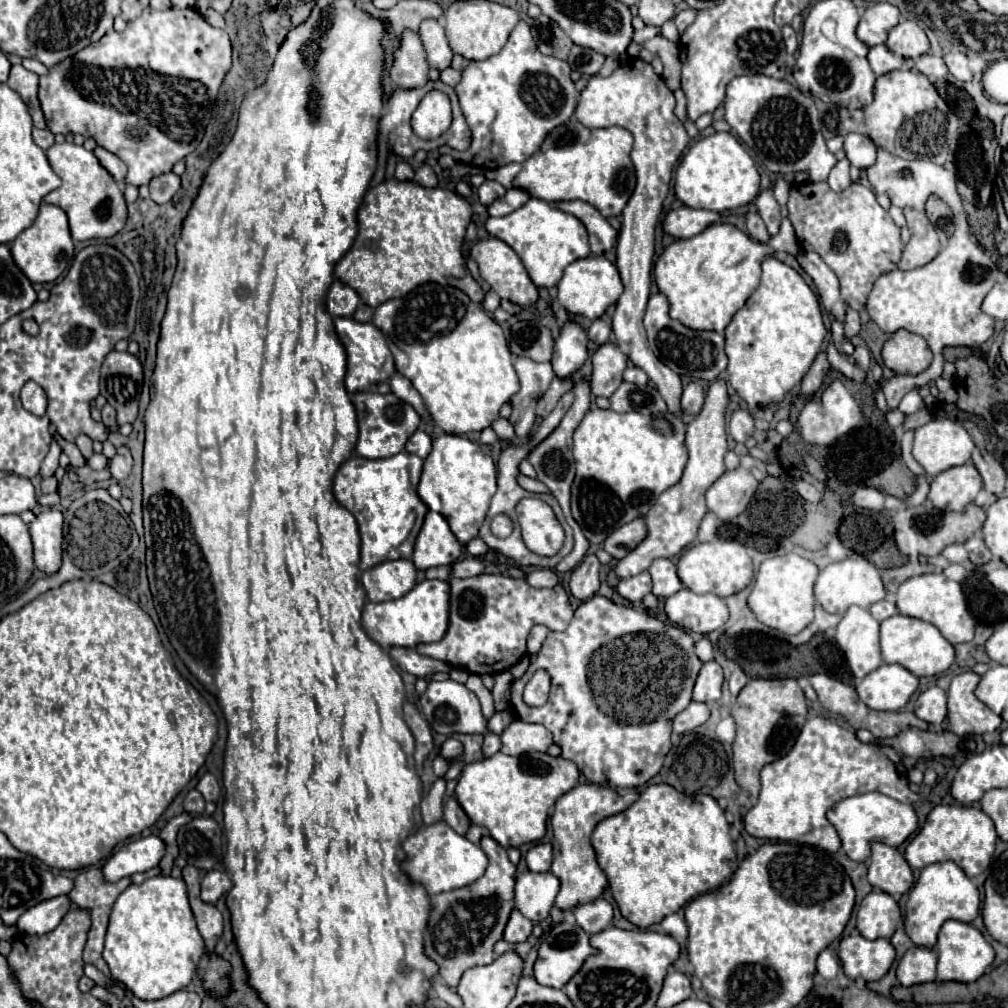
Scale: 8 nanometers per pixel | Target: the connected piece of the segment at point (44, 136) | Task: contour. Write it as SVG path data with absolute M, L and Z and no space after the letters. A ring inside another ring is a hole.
M34 129L32 137L34 137L36 145L42 147L42 149L48 149L48 147L54 145L54 135L48 129Z

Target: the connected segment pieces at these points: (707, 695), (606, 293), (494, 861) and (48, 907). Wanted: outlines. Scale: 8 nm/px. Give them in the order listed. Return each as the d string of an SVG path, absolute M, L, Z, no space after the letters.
M710 661L710 663L704 663L700 673L698 673L698 679L696 679L696 685L694 685L694 701L702 701L702 703L710 703L710 701L716 701L720 699L722 695L722 667L716 663L716 661Z
M590 255L586 259L578 259L564 269L564 275L558 283L558 301L570 315L580 315L586 319L598 319L604 315L608 307L612 307L622 293L620 275L606 257Z
M482 837L480 847L488 857L486 873L472 885L430 897L432 915L424 933L426 955L438 963L440 977L450 987L458 985L466 969L494 961L492 947L498 939L502 939L502 931L514 909L516 867L510 863L506 849L500 847L492 837Z
M58 895L54 899L30 907L24 915L20 916L16 927L26 935L44 935L54 927L58 927L58 923L64 919L68 909L70 909L70 897Z

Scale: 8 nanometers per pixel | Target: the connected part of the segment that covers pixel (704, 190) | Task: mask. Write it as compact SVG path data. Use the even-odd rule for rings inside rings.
M714 133L692 143L688 153L682 157L674 177L674 193L690 209L736 209L748 205L758 195L758 191L760 175L756 171L754 159L742 149L732 133Z

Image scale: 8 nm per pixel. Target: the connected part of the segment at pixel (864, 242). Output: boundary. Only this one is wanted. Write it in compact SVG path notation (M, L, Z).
M794 183L788 201L788 219L794 225L801 250L818 253L836 273L846 303L866 303L874 281L882 273L896 269L900 261L904 247L900 227L878 205L876 195L860 183L852 183L840 193L832 191L828 183Z

